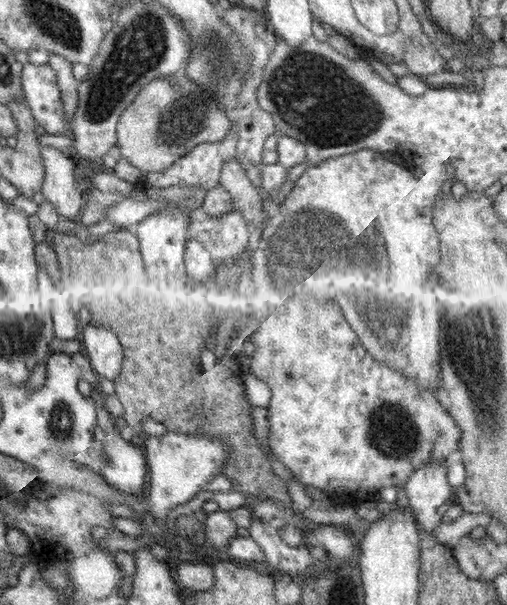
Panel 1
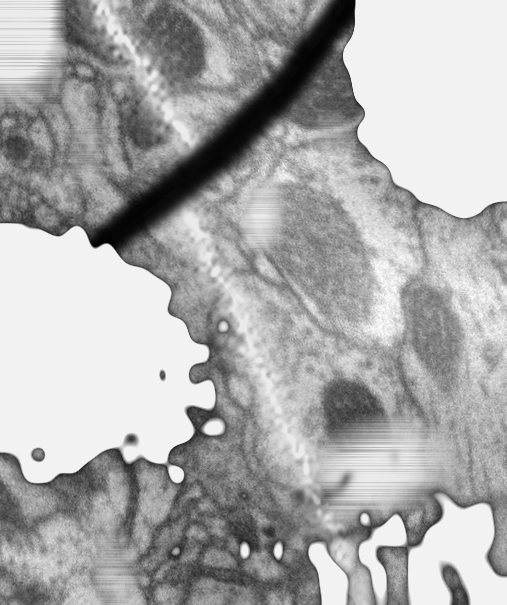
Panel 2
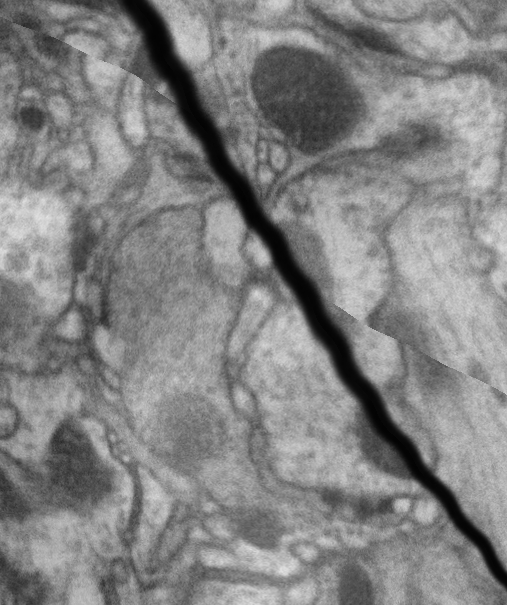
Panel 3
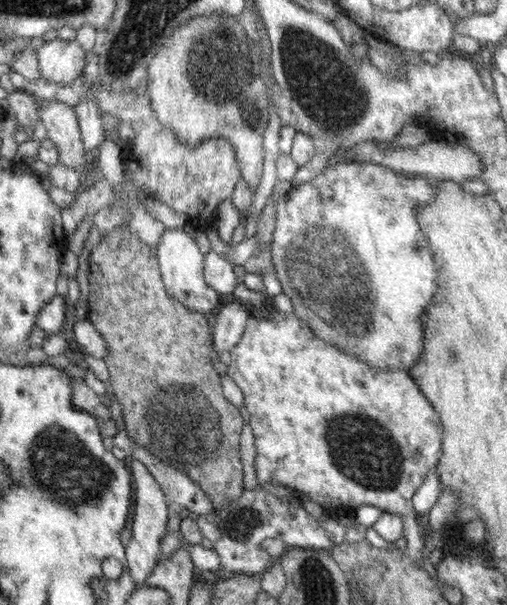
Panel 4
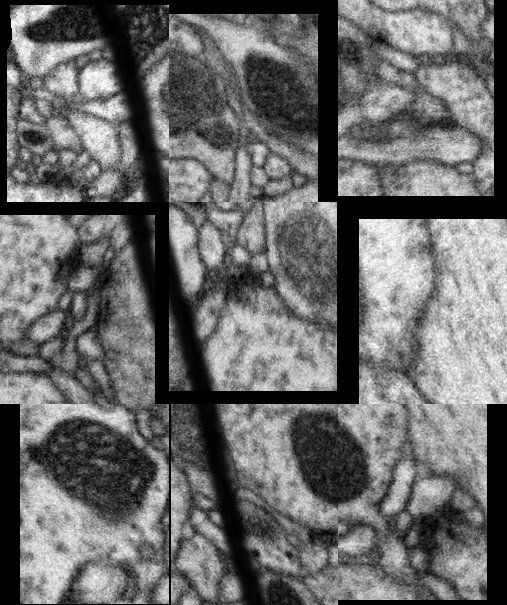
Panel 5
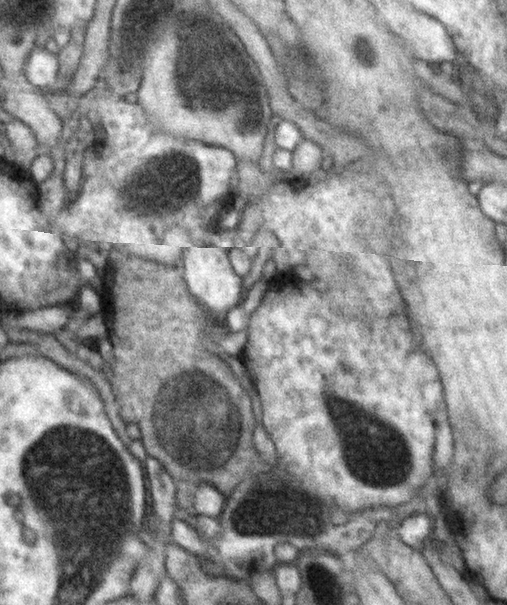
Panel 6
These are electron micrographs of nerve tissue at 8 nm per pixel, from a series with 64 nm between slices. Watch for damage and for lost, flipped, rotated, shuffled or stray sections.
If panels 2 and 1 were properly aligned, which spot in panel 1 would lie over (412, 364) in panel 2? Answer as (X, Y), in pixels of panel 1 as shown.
(446, 370)

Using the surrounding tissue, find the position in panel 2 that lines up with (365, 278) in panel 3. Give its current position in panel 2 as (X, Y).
(396, 251)

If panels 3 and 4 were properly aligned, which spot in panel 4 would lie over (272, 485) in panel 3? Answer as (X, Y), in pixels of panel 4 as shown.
(252, 483)

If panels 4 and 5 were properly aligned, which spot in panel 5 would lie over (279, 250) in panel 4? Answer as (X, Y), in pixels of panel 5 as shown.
(268, 225)

